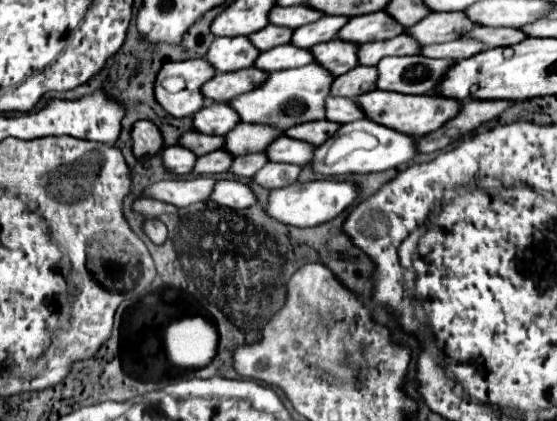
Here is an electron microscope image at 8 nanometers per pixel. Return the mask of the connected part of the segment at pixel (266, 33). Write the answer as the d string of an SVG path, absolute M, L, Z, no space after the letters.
M270 24L270 26L262 28L260 32L250 34L250 42L252 42L260 52L266 52L266 50L270 50L270 48L274 48L274 46L288 44L292 32L294 32L294 30L290 30L290 28L282 28L282 26Z

